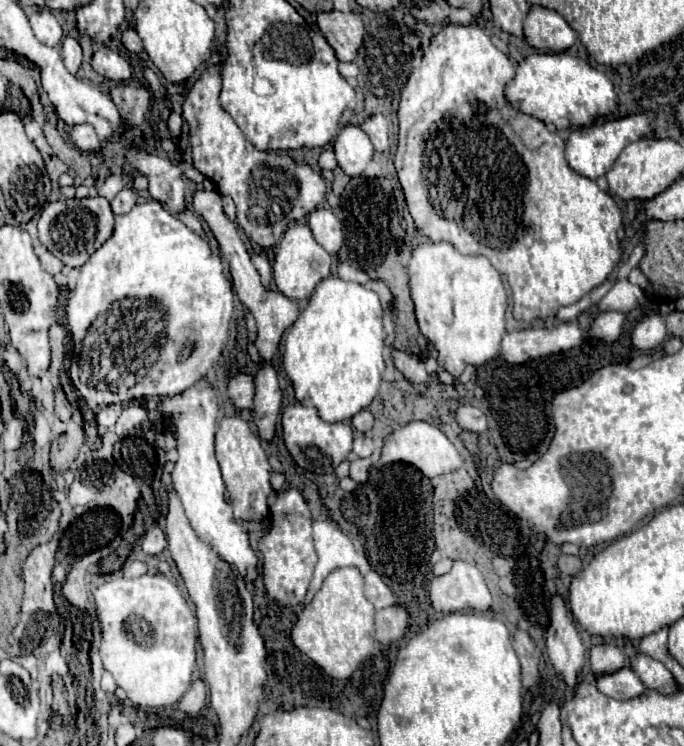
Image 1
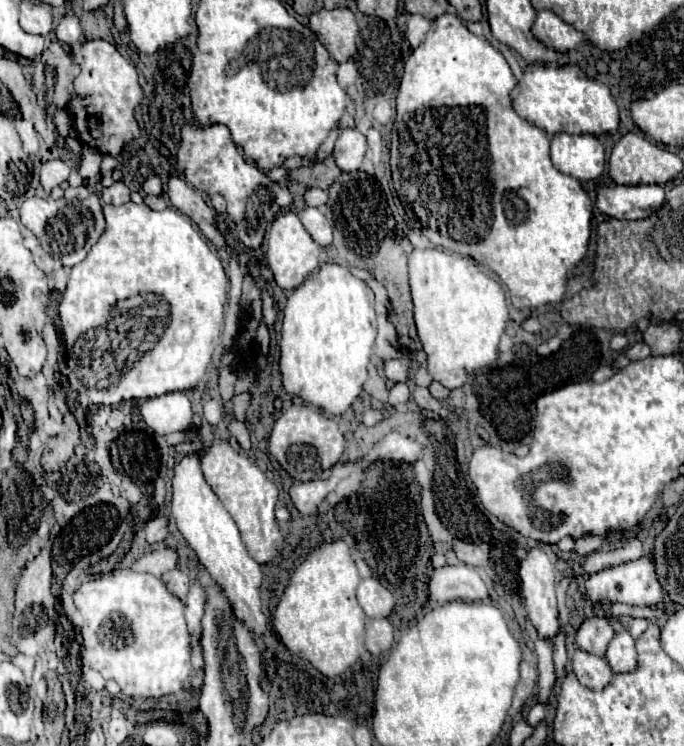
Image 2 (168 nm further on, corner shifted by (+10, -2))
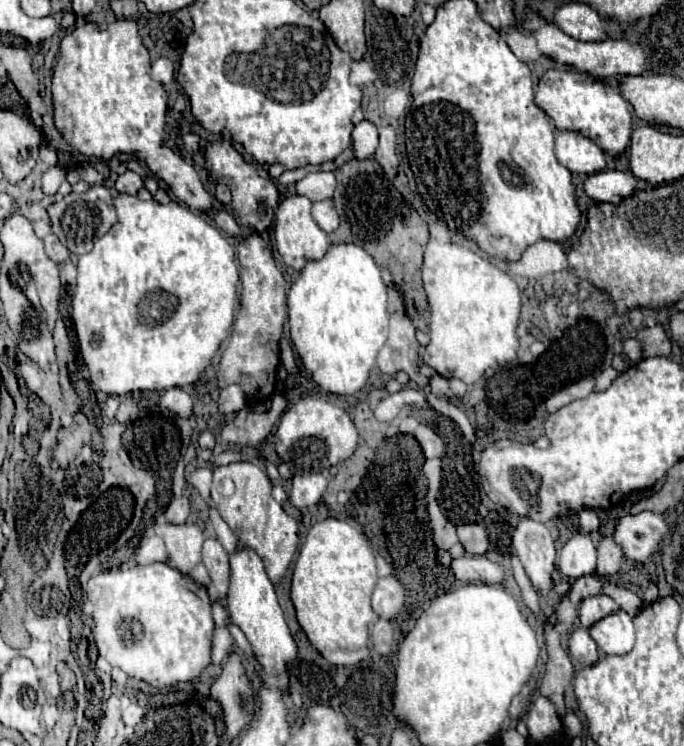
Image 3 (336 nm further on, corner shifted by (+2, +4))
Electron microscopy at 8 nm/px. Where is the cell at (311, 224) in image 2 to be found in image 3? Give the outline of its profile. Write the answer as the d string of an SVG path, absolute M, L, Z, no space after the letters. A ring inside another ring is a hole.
M324 200L324 202L316 202L312 206L312 216L316 220L316 224L324 230L324 232L334 232L338 228L338 214L334 210L332 200Z

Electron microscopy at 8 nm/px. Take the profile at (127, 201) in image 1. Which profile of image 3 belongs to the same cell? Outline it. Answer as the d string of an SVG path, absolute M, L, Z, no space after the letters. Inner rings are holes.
M126 170L122 176L118 176L118 180L116 180L116 190L120 192L120 194L138 194L138 190L144 186L144 180L136 174L136 172L130 172L130 170Z

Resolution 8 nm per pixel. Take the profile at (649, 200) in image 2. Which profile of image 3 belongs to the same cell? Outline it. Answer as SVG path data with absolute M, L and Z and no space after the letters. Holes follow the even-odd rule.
M602 170L602 172L586 178L584 190L596 202L620 204L624 198L638 192L638 180L626 172Z

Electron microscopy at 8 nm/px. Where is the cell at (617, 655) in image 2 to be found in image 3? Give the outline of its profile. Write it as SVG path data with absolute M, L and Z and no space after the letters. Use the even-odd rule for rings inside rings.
M622 610L602 618L588 632L596 640L596 644L598 644L602 654L624 656L634 648L634 640L636 640L634 622Z

